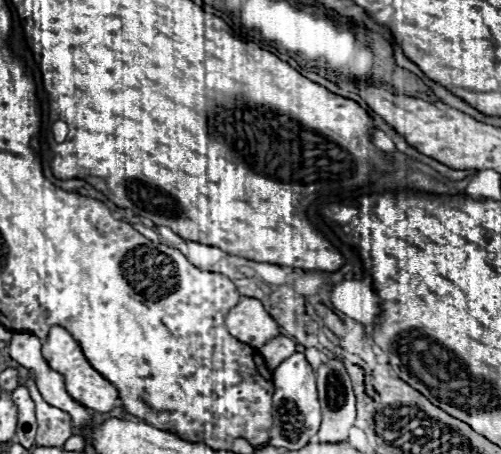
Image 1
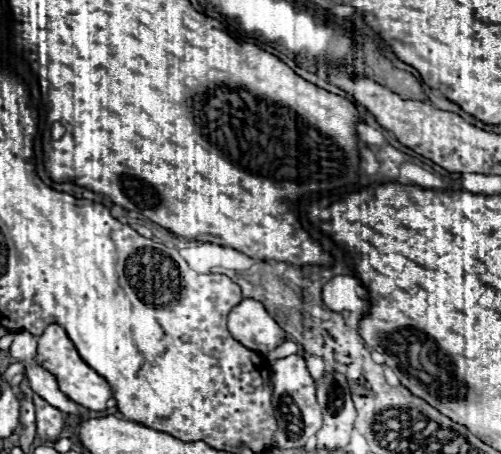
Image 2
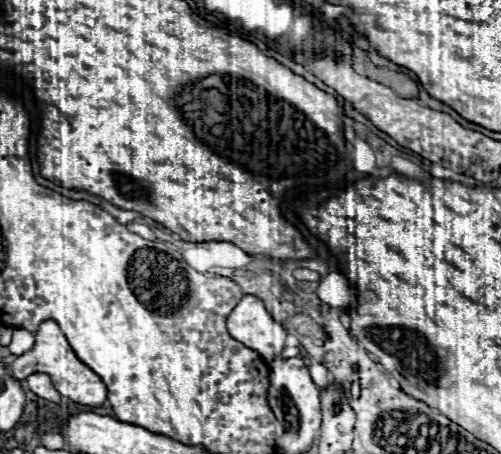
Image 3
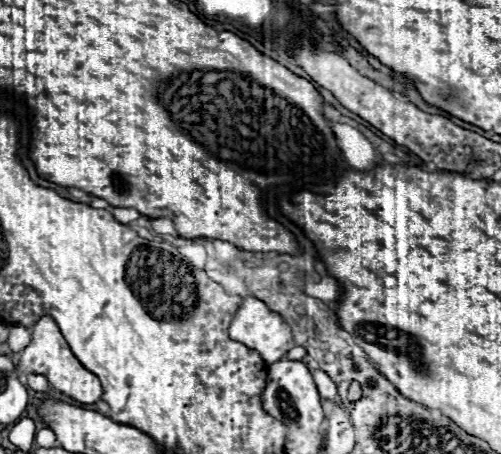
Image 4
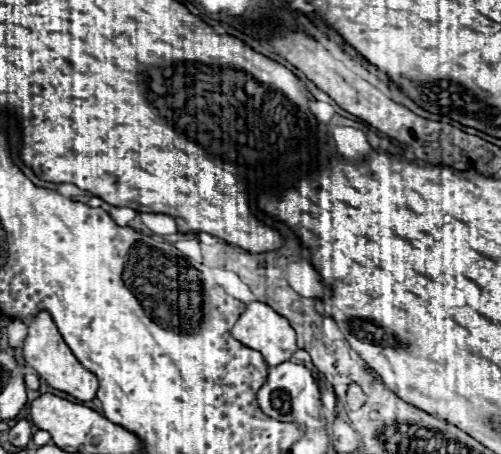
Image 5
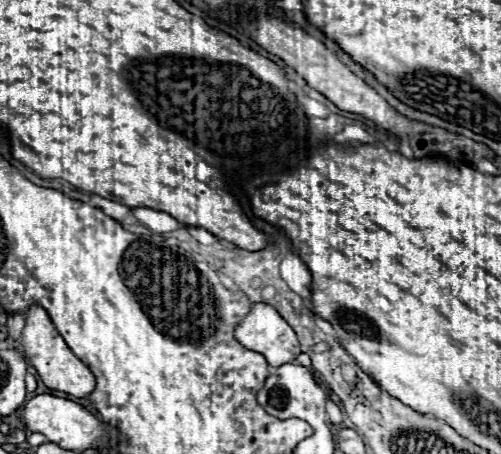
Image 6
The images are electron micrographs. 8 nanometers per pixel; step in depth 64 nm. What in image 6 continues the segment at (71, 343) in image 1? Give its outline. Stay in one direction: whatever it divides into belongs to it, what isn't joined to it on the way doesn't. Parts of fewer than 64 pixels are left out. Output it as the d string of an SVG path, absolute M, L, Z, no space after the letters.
M32 306L26 314L26 326L22 332L22 350L28 358L28 362L36 368L38 376L50 390L60 390L66 394L72 394L76 398L86 398L96 388L94 374L72 354L72 350L66 346L64 338L56 332L48 312L40 306Z

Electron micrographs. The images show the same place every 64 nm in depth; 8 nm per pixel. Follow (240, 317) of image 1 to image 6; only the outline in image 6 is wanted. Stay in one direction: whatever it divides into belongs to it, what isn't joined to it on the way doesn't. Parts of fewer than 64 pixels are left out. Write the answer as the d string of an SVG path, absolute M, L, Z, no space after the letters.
M252 304L248 316L236 326L234 336L248 350L264 354L274 368L292 362L300 354L294 330L270 304Z

